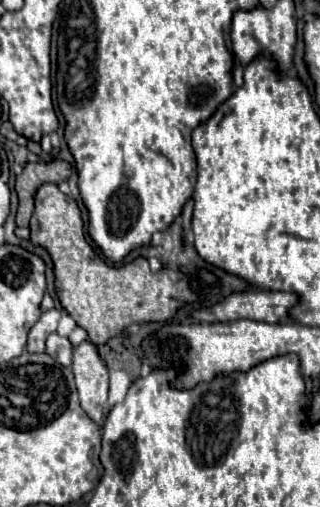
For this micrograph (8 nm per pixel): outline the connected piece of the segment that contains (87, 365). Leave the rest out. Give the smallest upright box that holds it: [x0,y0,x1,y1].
[71,341,109,423]

